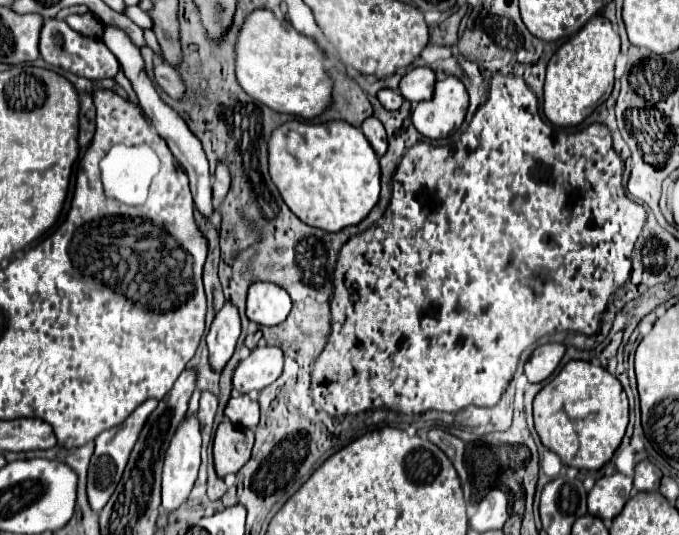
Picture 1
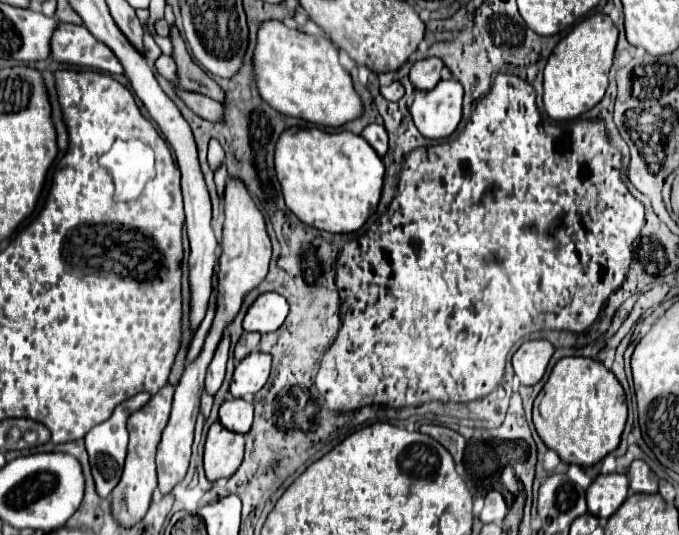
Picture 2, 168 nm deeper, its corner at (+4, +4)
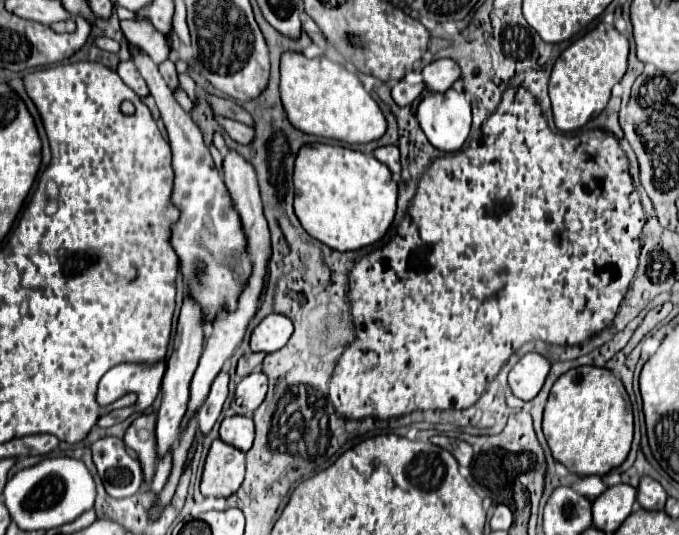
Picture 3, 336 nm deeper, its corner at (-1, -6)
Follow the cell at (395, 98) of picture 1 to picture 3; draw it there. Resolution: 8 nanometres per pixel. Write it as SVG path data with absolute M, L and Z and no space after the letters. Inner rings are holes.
M398 81L398 83L394 83L394 87L392 87L392 97L394 97L394 101L396 101L400 107L406 107L406 105L410 105L422 91L424 91L424 83L408 85L406 81Z

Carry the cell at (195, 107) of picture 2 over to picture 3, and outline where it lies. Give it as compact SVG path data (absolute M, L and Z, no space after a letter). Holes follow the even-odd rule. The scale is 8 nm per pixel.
M216 117L216 119L218 119L218 123L226 129L226 133L228 133L234 141L238 141L238 143L242 143L242 145L254 141L254 129L252 129L252 127L248 127L248 125L244 125L244 123L238 123L238 121L232 121L232 119L224 119L224 117Z

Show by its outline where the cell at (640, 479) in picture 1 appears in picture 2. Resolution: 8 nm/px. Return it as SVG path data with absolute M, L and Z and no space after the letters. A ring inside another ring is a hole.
M633 461L629 469L629 487L635 493L657 493L657 475L645 461Z

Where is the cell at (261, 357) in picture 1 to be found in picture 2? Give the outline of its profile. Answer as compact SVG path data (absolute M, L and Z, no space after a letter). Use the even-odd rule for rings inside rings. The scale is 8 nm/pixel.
M253 351L245 359L239 361L233 373L233 383L231 383L231 395L233 397L253 397L269 379L271 373L271 357L269 353Z

